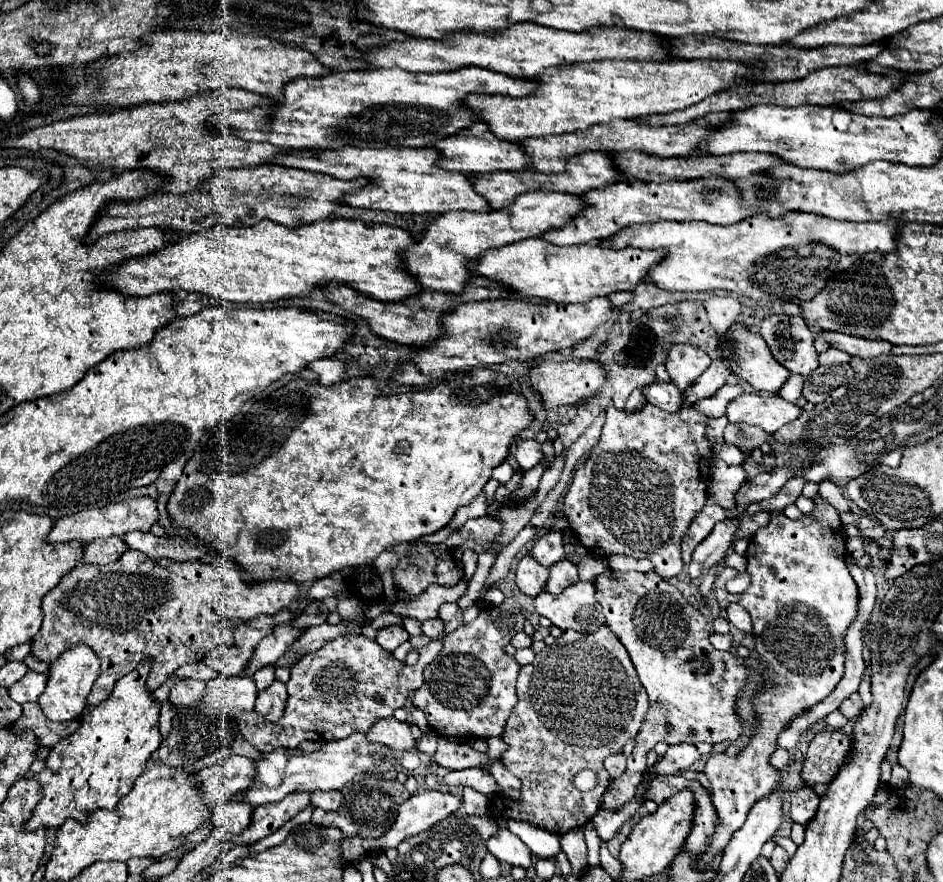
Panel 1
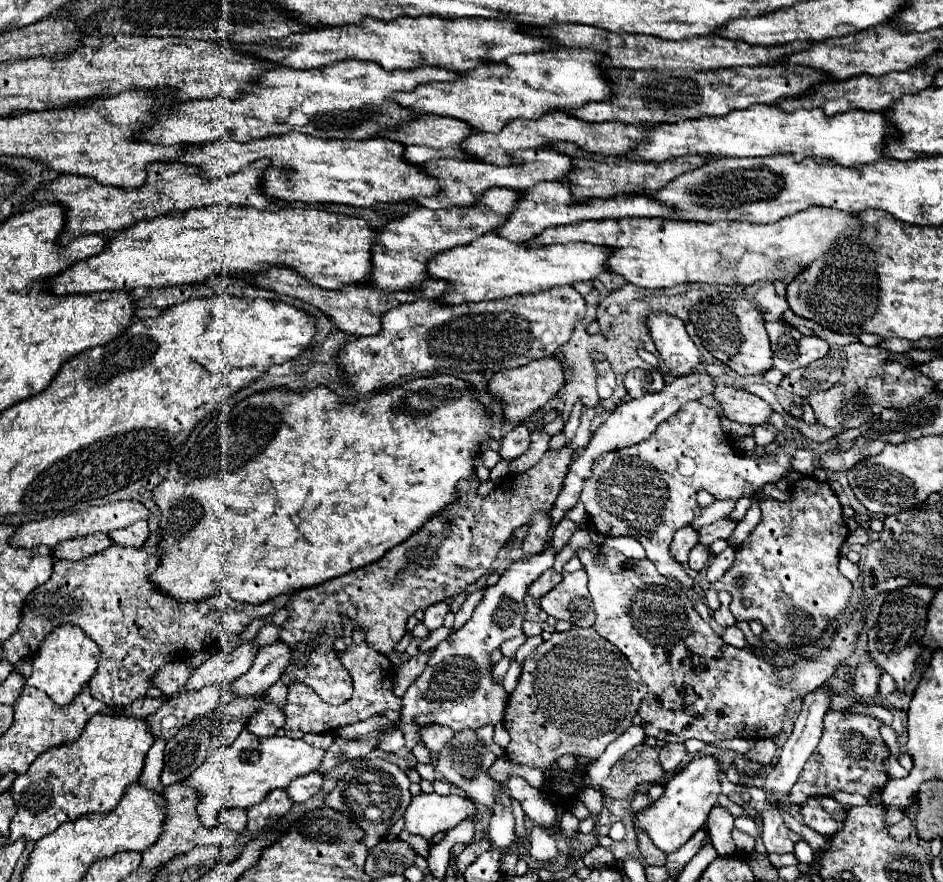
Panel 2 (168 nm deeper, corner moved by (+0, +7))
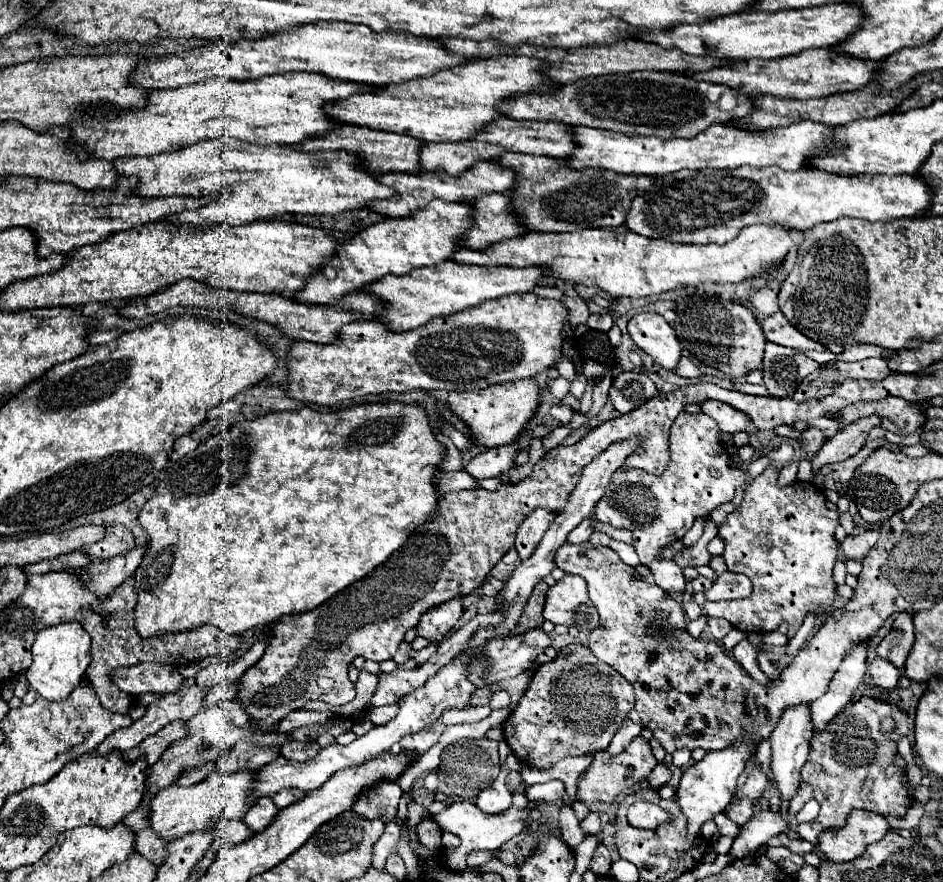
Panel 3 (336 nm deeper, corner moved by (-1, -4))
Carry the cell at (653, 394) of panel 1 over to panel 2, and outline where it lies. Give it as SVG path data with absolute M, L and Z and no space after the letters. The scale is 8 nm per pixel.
M631 370L627 372L623 384L629 398L641 398L645 394L659 392L659 388L665 386L665 380L659 370Z

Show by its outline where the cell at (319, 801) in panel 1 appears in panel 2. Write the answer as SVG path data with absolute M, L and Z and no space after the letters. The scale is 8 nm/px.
M311 772L307 776L299 776L295 778L287 788L287 796L295 802L307 802L309 798L313 798L319 790L323 788L323 776L319 776L317 772Z

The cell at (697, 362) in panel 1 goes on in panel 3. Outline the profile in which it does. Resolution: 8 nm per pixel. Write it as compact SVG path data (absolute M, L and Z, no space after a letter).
M636 313L628 323L628 333L632 341L658 365L668 371L676 371L682 357L682 345L674 327L668 325L662 315Z

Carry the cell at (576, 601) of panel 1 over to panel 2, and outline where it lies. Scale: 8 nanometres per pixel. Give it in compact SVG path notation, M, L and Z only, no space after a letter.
M583 570L563 572L563 580L541 598L541 608L557 620L569 620L575 626L591 628L595 612L587 590L587 574Z

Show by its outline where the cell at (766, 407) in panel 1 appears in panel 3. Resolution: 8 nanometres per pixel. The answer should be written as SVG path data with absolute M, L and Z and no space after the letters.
M706 399L704 403L700 403L700 407L706 415L710 415L718 423L720 431L730 435L738 431L746 431L746 427L752 423L742 411L736 411L728 403L720 403L716 399Z

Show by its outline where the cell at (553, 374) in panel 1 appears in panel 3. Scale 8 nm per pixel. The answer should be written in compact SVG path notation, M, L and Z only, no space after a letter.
M518 379L500 385L492 385L482 391L464 391L448 395L450 409L470 427L474 439L486 447L500 447L514 443L524 427L530 423L540 405L540 389L536 379Z

